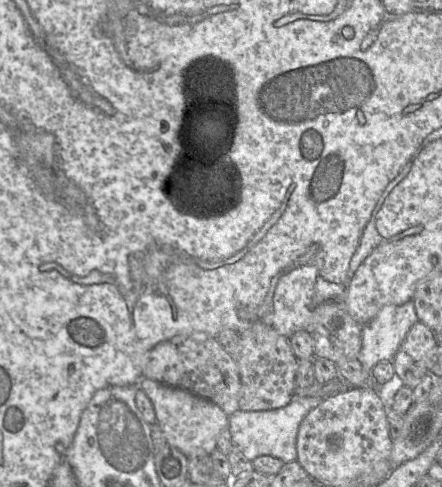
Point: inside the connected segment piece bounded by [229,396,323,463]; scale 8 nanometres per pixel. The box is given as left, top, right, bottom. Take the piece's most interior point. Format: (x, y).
(273, 432)

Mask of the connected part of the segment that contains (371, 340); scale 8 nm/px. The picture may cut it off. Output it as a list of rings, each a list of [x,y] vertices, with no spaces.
[[[413,300],[402,305],[386,305],[361,329],[362,347],[357,359],[367,371],[381,361],[393,361],[411,327],[418,321]]]

